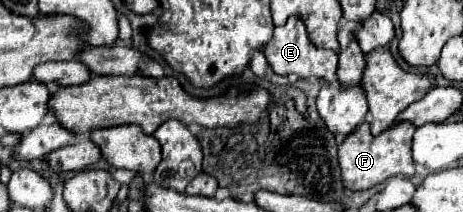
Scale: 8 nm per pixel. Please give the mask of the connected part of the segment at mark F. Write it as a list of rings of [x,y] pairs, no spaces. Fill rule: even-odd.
[[[362,123],[354,135],[348,135],[342,145],[338,147],[338,165],[342,173],[342,185],[350,191],[364,191],[378,183],[384,183],[386,179],[394,175],[412,177],[414,175],[414,161],[410,155],[412,147],[412,135],[416,127],[412,123],[400,123],[392,125],[388,131],[384,131],[378,137],[370,135],[370,125]]]

